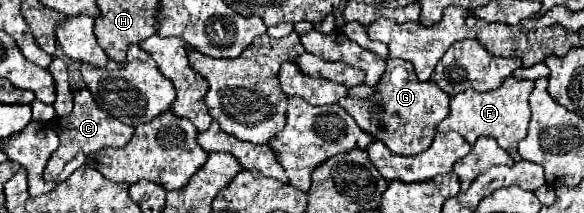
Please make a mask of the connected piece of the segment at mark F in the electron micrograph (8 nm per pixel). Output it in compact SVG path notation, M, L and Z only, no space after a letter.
M513 76L507 78L497 90L491 92L475 92L465 90L463 94L457 94L451 98L451 114L437 126L437 132L457 132L461 134L469 144L473 144L479 136L493 136L501 148L511 148L527 134L527 124L531 118L529 110L529 94L533 90L531 80L517 80Z

